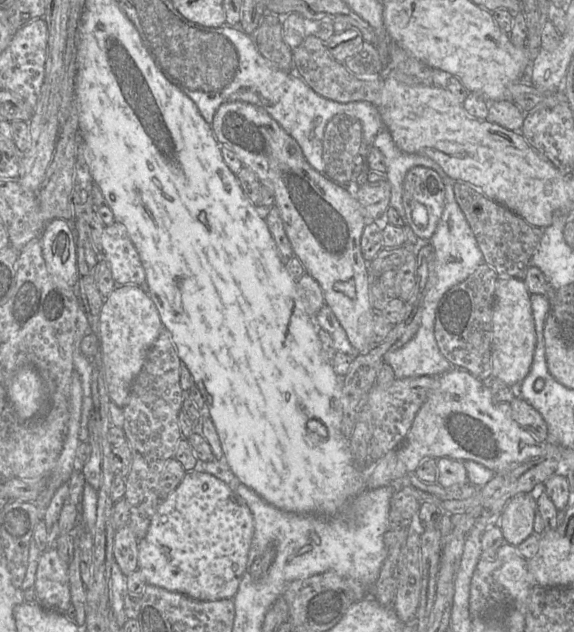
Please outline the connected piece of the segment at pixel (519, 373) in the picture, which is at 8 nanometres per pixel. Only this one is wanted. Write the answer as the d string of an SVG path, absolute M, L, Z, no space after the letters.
M499 277L496 281L492 313L492 376L509 386L521 383L528 375L536 347L536 332L530 293L524 280Z

